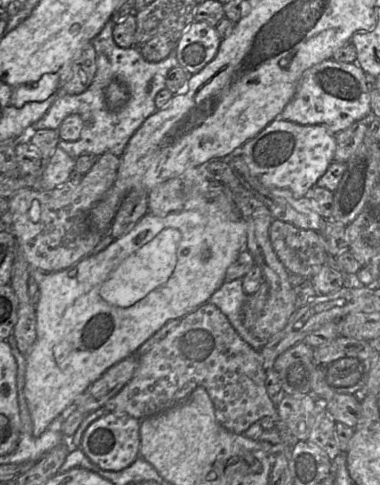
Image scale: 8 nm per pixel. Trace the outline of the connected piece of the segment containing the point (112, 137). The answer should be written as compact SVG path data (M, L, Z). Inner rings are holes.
M109 20L101 32L92 40L92 45L96 51L97 70L90 86L80 94L63 93L59 95L44 116L31 126L32 130L57 130L67 116L81 115L85 126L80 138L77 141L62 141L60 139L58 144L74 159L81 155L93 155L98 158L105 153L121 157L134 133L157 110L155 97L159 91L166 88L168 72L179 64L176 47L168 57L160 62L146 61L140 49L136 47L119 47L113 39L114 26L115 23ZM114 79L124 82L130 92L130 98L125 106L117 111L110 110L105 100L105 89Z

